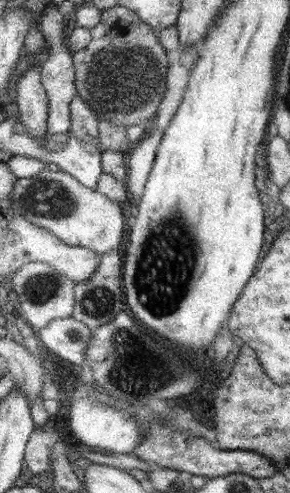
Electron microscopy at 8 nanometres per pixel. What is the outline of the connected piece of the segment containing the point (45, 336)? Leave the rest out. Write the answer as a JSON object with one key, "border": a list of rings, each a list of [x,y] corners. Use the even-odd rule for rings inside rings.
{"border":[[[69,316],[53,319],[45,328],[37,329],[37,336],[45,348],[64,360],[66,365],[77,368],[85,356],[85,346],[91,340],[91,331]]]}

